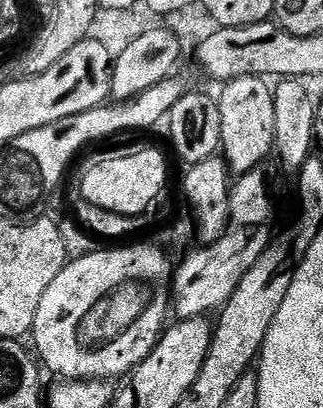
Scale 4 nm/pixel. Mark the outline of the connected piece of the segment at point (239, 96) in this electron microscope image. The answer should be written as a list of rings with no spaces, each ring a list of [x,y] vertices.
[[[262,76],[228,80],[222,88],[223,93],[217,96],[221,110],[221,155],[227,161],[228,169],[240,177],[255,168],[263,168],[275,152],[273,88]]]

